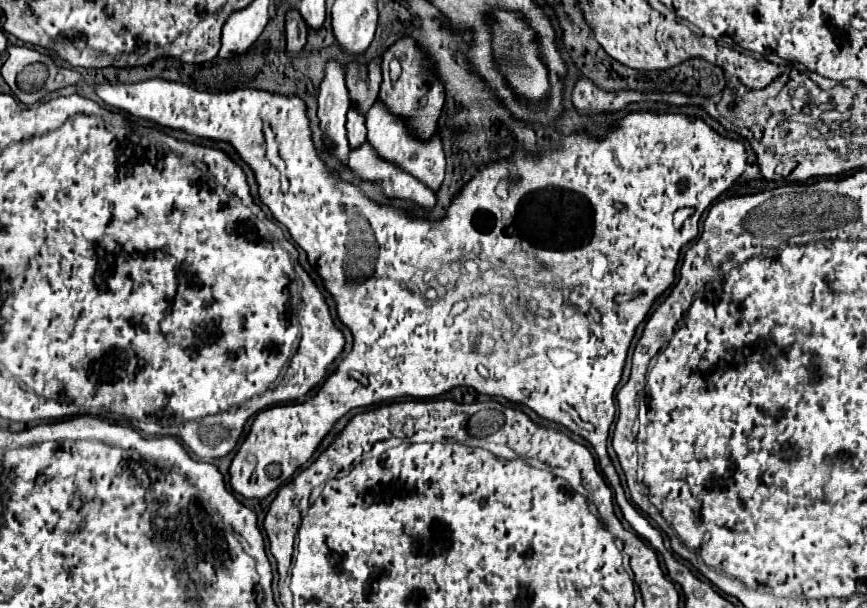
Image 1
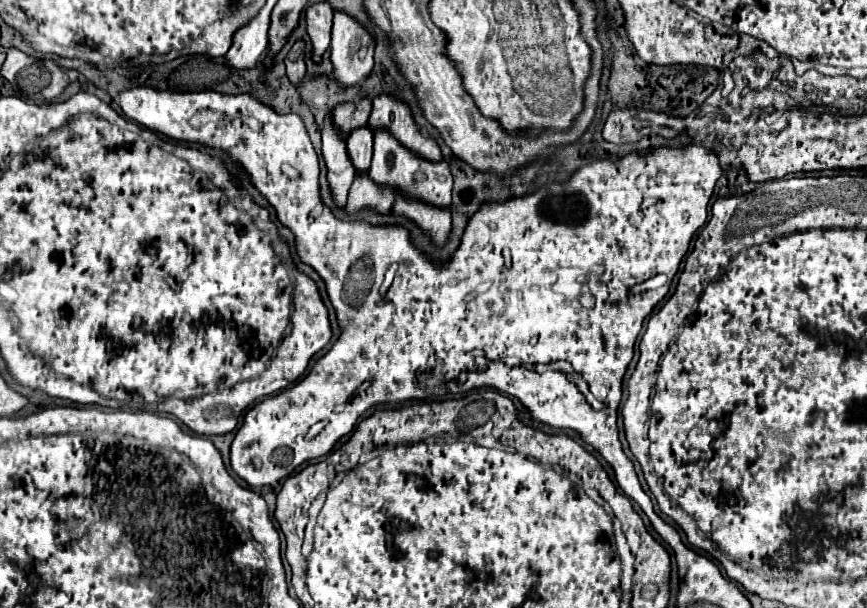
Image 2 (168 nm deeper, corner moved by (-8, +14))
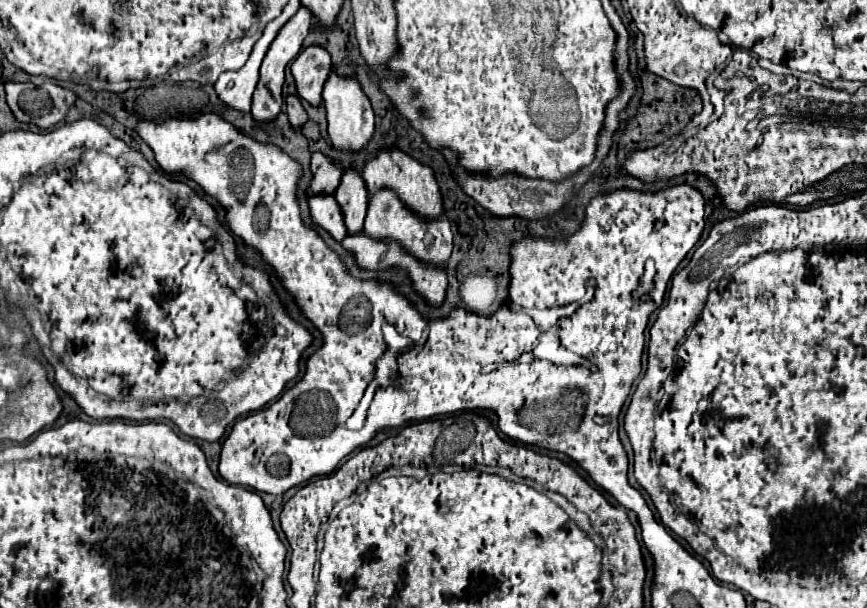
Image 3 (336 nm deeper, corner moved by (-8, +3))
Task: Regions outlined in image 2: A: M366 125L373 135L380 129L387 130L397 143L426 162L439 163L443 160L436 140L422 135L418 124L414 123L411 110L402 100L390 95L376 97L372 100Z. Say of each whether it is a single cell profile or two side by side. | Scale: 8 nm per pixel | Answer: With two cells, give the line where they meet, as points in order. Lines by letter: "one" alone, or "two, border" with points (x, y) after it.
A: one

